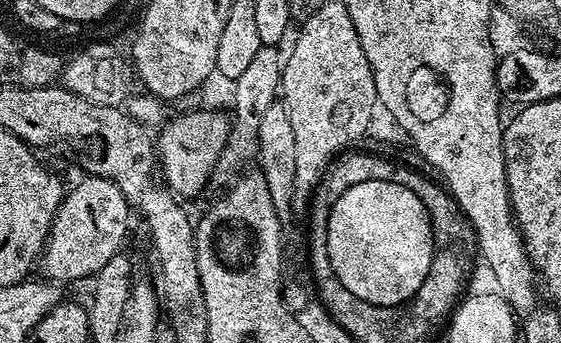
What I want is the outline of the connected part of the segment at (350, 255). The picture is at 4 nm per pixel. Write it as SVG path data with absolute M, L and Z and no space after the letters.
M366 177L363 180L363 184L355 184L351 188L347 188L341 193L339 200L335 200L335 204L329 210L329 219L327 220L327 256L329 257L329 268L332 277L337 278L339 284L343 288L347 288L347 292L351 292L351 296L359 296L359 300L363 300L367 304L375 304L376 306L401 306L408 298L413 298L415 292L419 292L421 286L426 285L430 281L429 273L435 270L433 225L423 200L419 200L419 196L415 196L415 192L411 192L411 188L403 188L403 184L395 184L385 178L371 180Z

